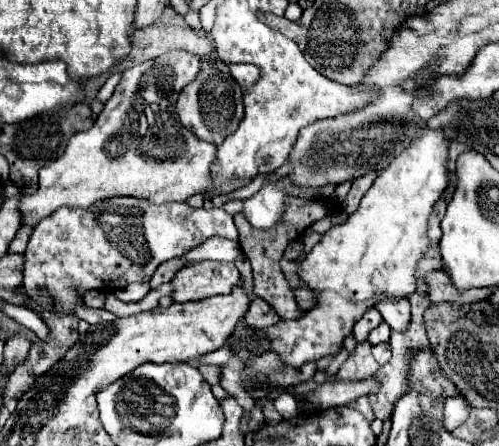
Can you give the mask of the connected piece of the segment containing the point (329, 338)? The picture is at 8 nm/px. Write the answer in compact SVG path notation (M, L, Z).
M427 125L419 127L415 139L411 139L409 147L405 147L387 169L379 173L371 189L361 199L359 209L345 221L345 225L331 227L323 239L313 247L313 251L305 257L299 267L299 277L315 291L317 307L307 311L299 321L281 320L267 327L267 337L273 343L273 351L281 355L281 359L293 367L301 367L307 361L321 359L325 355L335 353L345 335L353 331L353 323L363 315L369 307L373 307L383 295L387 297L409 297L415 291L415 263L425 255L429 245L427 239L427 217L433 211L433 205L445 191L449 183L447 171L449 159L449 139L443 129L429 129Z

